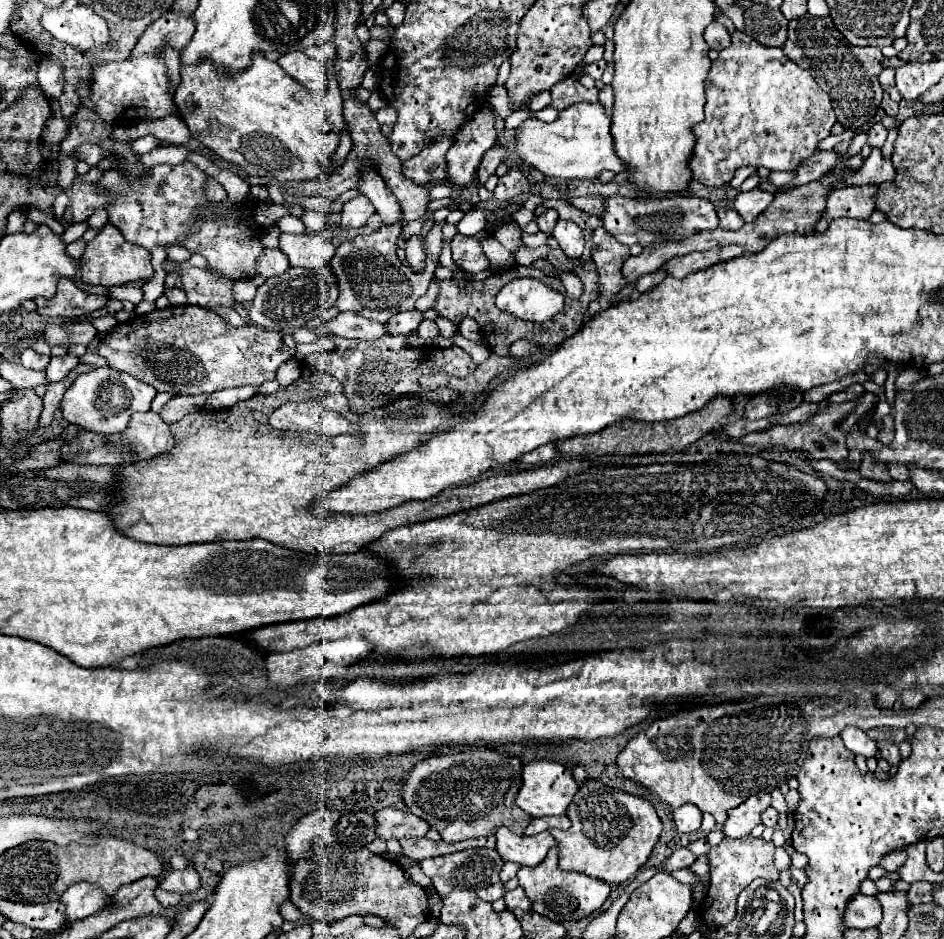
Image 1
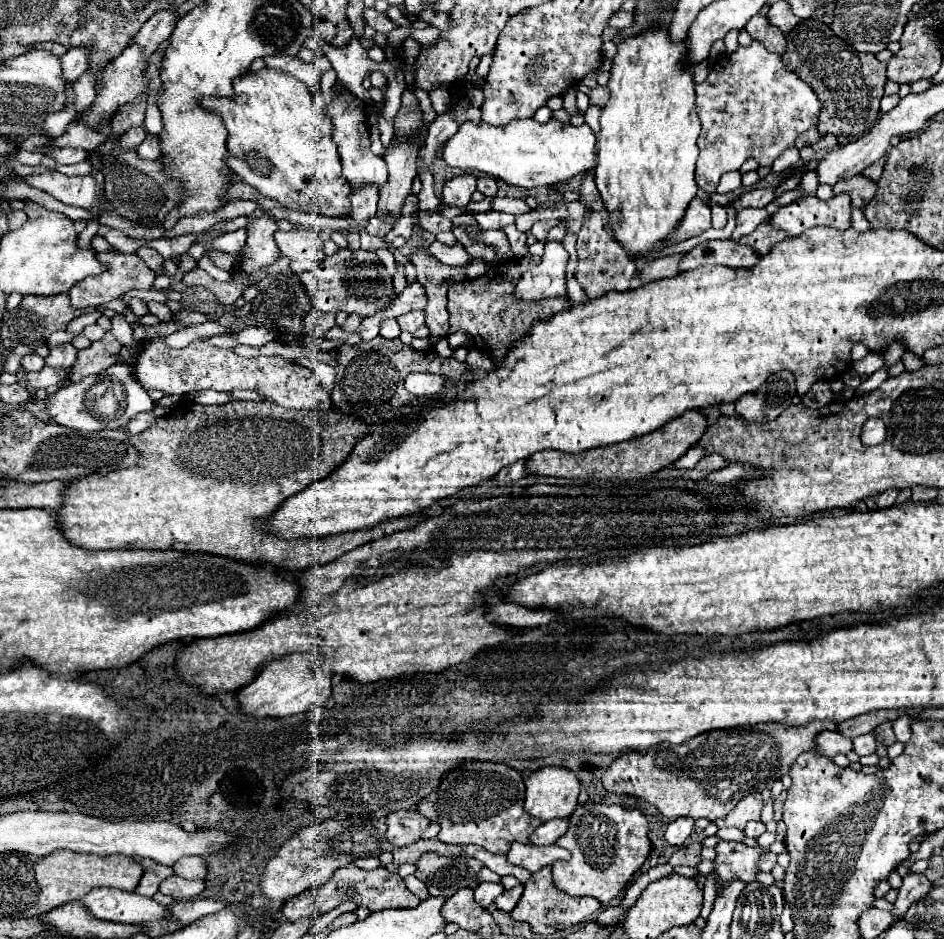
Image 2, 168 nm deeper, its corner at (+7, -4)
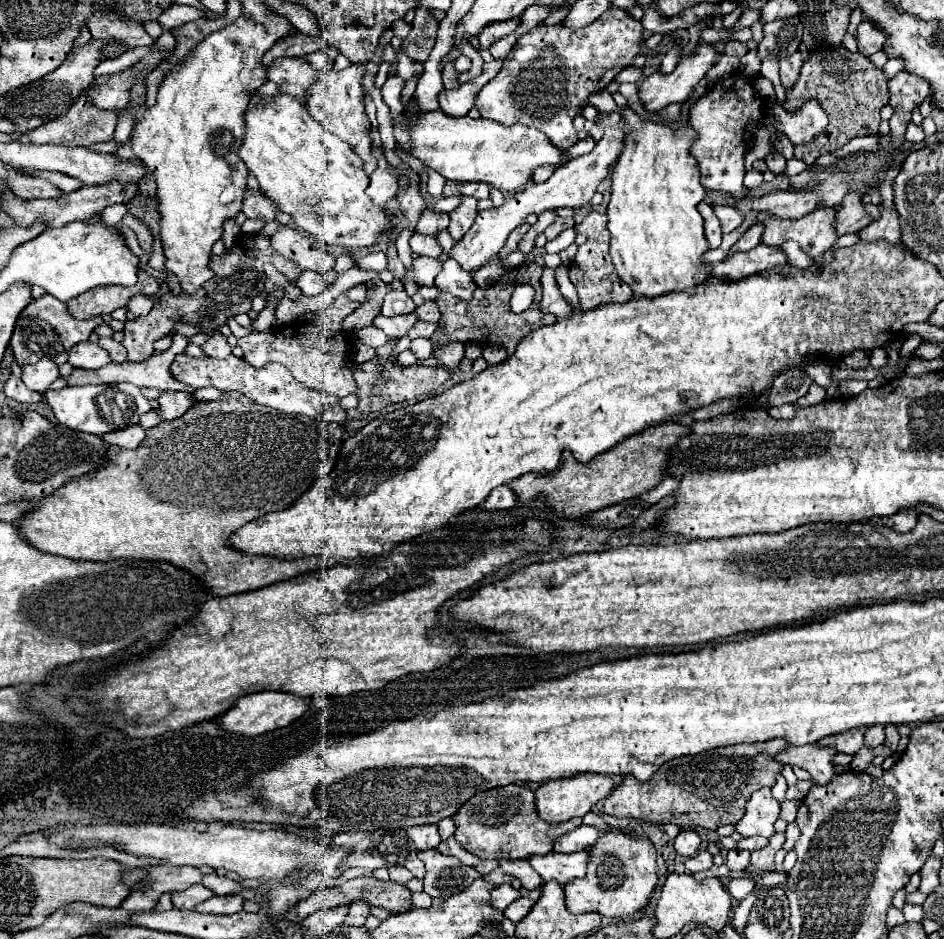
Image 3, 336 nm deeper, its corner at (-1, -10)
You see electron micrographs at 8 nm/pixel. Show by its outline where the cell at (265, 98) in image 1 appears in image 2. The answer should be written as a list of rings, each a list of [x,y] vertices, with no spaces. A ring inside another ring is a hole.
[[[263,68],[259,72],[247,72],[235,82],[235,96],[245,96],[245,104],[237,104],[235,98],[219,98],[219,96],[205,96],[199,104],[205,110],[219,112],[225,128],[229,132],[227,150],[229,156],[225,164],[231,172],[235,172],[243,182],[257,188],[267,198],[273,198],[285,204],[291,210],[301,212],[315,212],[325,216],[345,216],[349,212],[349,182],[345,182],[341,174],[341,160],[337,158],[337,144],[333,142],[333,122],[323,110],[313,106],[313,98],[307,88],[297,82],[293,76],[277,70]]]

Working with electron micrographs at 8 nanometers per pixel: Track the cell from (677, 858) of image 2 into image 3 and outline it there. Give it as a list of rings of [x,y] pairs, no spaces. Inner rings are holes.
[[[705,850],[705,852],[699,852],[699,854],[695,854],[693,858],[689,858],[687,862],[685,862],[685,868],[687,868],[687,872],[689,874],[693,874],[693,872],[703,872],[703,870],[709,870],[713,866],[713,856]]]

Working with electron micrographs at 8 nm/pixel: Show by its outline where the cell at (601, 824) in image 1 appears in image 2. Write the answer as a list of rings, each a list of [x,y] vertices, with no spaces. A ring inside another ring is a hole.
[[[587,800],[585,804],[577,804],[575,812],[569,816],[569,830],[563,838],[557,840],[557,846],[567,848],[573,856],[571,860],[557,860],[553,862],[553,882],[559,890],[565,890],[571,896],[593,896],[601,904],[613,900],[631,880],[631,876],[643,866],[651,852],[649,842],[649,822],[639,810],[627,810],[623,806],[607,806]]]

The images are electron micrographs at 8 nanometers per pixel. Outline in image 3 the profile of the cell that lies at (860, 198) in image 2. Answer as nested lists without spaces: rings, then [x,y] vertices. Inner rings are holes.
[[[853,192],[847,194],[843,198],[843,204],[837,210],[835,222],[833,222],[833,228],[835,228],[837,236],[843,236],[843,234],[859,234],[867,224],[869,224],[869,216],[865,212],[865,206],[863,206],[861,196],[859,194],[853,194]]]

